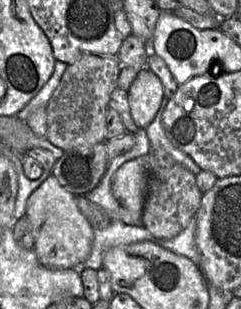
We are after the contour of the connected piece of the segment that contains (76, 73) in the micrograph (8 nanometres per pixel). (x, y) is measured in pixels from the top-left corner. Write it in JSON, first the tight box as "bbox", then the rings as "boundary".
{"bbox":[46,54,121,151],"boundary":[[[86,54],[67,66],[46,106],[46,139],[53,146],[67,151],[107,141],[106,114],[111,94],[117,88],[120,69],[121,66],[115,57],[96,54]]]}

